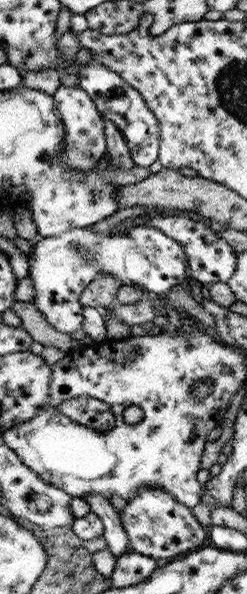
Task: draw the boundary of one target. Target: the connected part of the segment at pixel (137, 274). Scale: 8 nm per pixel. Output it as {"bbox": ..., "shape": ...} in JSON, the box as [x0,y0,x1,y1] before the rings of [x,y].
{"bbox":[25,226,189,334],"shape":[[[152,226],[124,227],[116,232],[94,232],[87,227],[71,227],[68,231],[54,237],[38,237],[34,240],[33,251],[25,253],[28,256],[29,275],[32,279],[36,295],[32,303],[39,307],[48,325],[62,333],[71,334],[82,328],[84,322],[83,307],[79,298],[93,279],[107,273],[118,278],[123,285],[140,288],[150,296],[163,295],[179,286],[189,278],[186,254],[180,243],[166,236],[162,231]]]}

